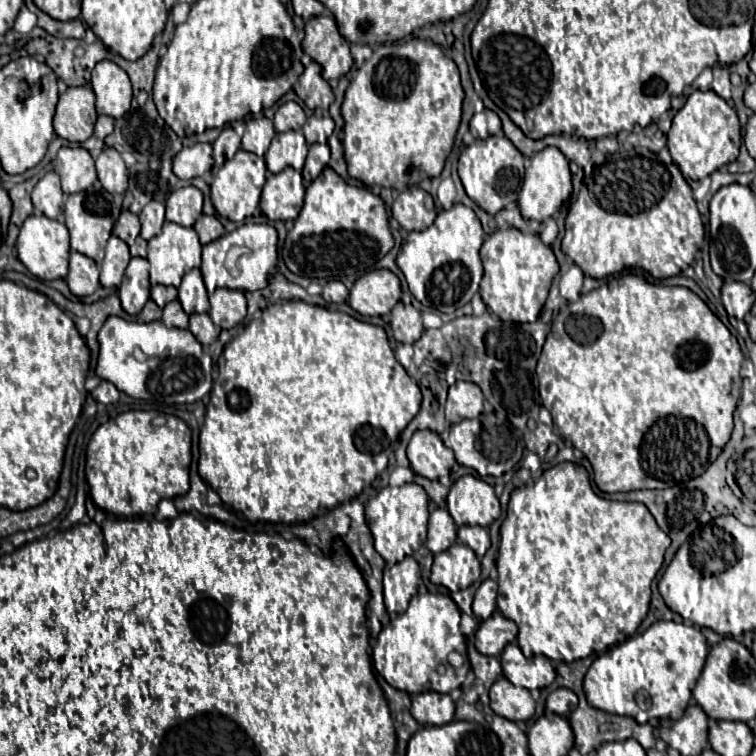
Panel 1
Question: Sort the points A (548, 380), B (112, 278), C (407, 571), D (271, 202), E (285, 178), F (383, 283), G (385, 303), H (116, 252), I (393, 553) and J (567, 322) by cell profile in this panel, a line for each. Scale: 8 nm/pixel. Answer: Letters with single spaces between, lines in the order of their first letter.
A J
B H
C
D E
F G
I

